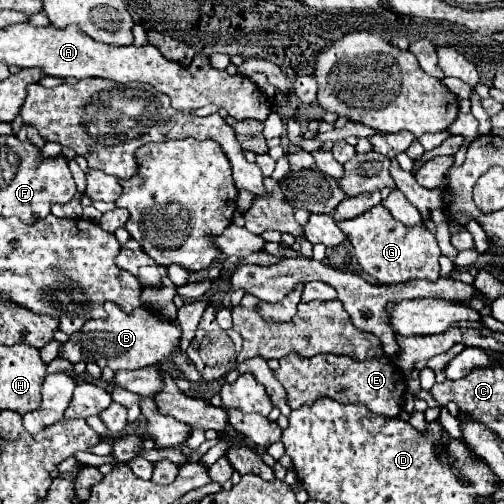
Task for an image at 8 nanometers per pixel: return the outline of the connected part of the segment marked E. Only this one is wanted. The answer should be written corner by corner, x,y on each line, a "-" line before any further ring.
291,354
281,358
281,366
275,370
275,378
283,384
287,392
287,404
295,410
299,406
311,406
319,398
331,398
339,404
361,404
375,414
399,416
403,410
403,394
407,392
407,382
403,372
393,364
393,360
363,360
357,362
351,356
317,354
311,358

